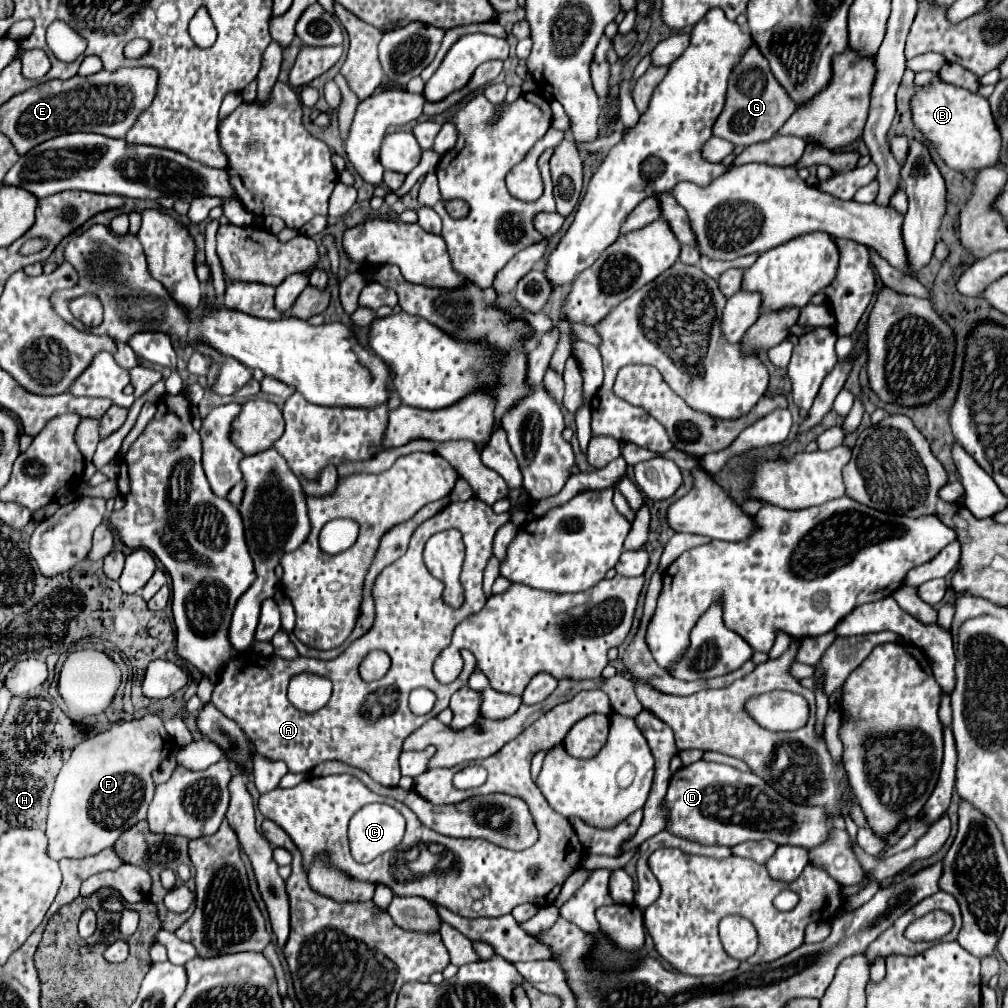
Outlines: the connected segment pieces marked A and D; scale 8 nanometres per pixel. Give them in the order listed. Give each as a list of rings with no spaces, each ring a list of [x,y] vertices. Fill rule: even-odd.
[[[478,497],[450,503],[436,517],[424,521],[416,529],[406,555],[400,557],[396,565],[388,565],[388,569],[384,569],[384,573],[380,573],[380,577],[376,579],[376,621],[366,637],[356,639],[334,661],[318,661],[306,657],[286,661],[278,655],[262,657],[254,651],[238,653],[222,669],[220,679],[214,687],[216,707],[246,729],[256,745],[256,751],[264,759],[284,761],[290,773],[308,773],[324,761],[340,761],[358,769],[362,767],[376,783],[386,787],[398,786],[401,778],[398,758],[404,739],[425,723],[426,719],[435,717],[442,709],[446,709],[450,697],[460,687],[467,685],[470,673],[476,669],[474,655],[467,649],[461,649],[464,666],[456,681],[450,685],[440,685],[432,675],[432,663],[438,653],[450,645],[456,625],[478,613],[486,603],[486,597],[482,593],[482,573],[488,559],[492,557],[494,535],[508,521],[512,521],[510,511],[496,515],[492,507]],[[450,527],[456,527],[466,543],[466,559],[460,575],[460,583],[464,587],[464,603],[458,609],[444,603],[442,581],[432,577],[422,561],[422,549],[426,541],[434,533]],[[376,649],[386,651],[392,665],[382,679],[366,683],[360,677],[358,667],[364,657]],[[302,671],[316,673],[334,683],[330,701],[314,713],[300,711],[288,701],[288,683],[294,675]],[[416,687],[430,689],[436,695],[434,709],[426,715],[414,715],[410,711],[408,695]]]
[[[696,761],[692,765],[680,767],[668,785],[668,793],[664,797],[666,807],[666,831],[696,841],[700,845],[726,845],[734,847],[744,841],[760,841],[760,839],[772,839],[778,845],[798,845],[804,849],[812,849],[820,845],[828,837],[828,819],[824,817],[824,809],[808,809],[800,805],[792,805],[790,801],[784,801],[766,781],[762,781],[752,771],[738,771],[734,767],[722,765],[722,763],[708,763],[708,761]]]

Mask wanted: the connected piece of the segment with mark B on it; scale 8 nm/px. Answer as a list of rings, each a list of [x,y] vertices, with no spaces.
[[[936,77],[912,99],[914,125],[936,145],[940,157],[956,171],[982,171],[1000,163],[1002,135],[994,123],[990,103],[976,93],[958,89]]]

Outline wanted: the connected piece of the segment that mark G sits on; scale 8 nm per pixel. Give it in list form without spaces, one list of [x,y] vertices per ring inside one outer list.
[[[752,47],[734,69],[728,81],[728,97],[726,107],[718,121],[714,123],[714,135],[732,141],[734,145],[754,145],[760,141],[772,139],[780,127],[788,121],[788,117],[796,111],[790,97],[780,89],[780,83],[772,77],[768,61],[764,61],[762,53]]]

